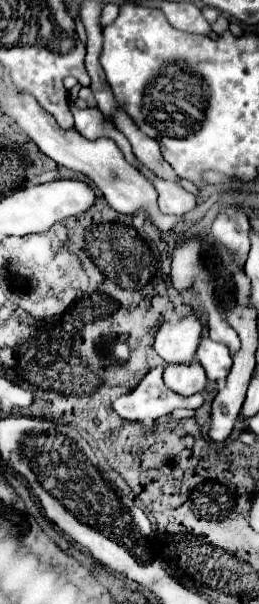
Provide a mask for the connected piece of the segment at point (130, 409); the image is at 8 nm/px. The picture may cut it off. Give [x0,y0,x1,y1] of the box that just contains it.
[113,367,203,421]

